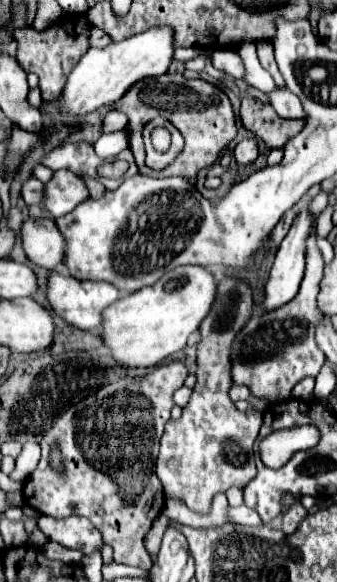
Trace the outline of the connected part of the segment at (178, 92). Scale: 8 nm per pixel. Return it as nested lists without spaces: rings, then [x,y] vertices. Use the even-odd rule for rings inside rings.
[[[165,73],[155,79],[143,79],[143,83],[135,83],[127,95],[119,103],[113,105],[113,109],[119,109],[129,117],[127,129],[129,129],[129,149],[135,155],[135,163],[139,167],[139,173],[151,175],[151,177],[195,177],[201,169],[211,167],[223,149],[237,137],[235,127],[235,113],[231,107],[229,97],[215,85],[203,81],[203,79],[185,79],[183,73]],[[219,111],[219,113],[217,113]],[[229,111],[229,113],[227,113]],[[161,115],[167,121],[171,121],[185,139],[183,151],[175,157],[175,161],[165,167],[163,171],[153,171],[145,167],[145,151],[143,151],[143,127],[155,117]]]

